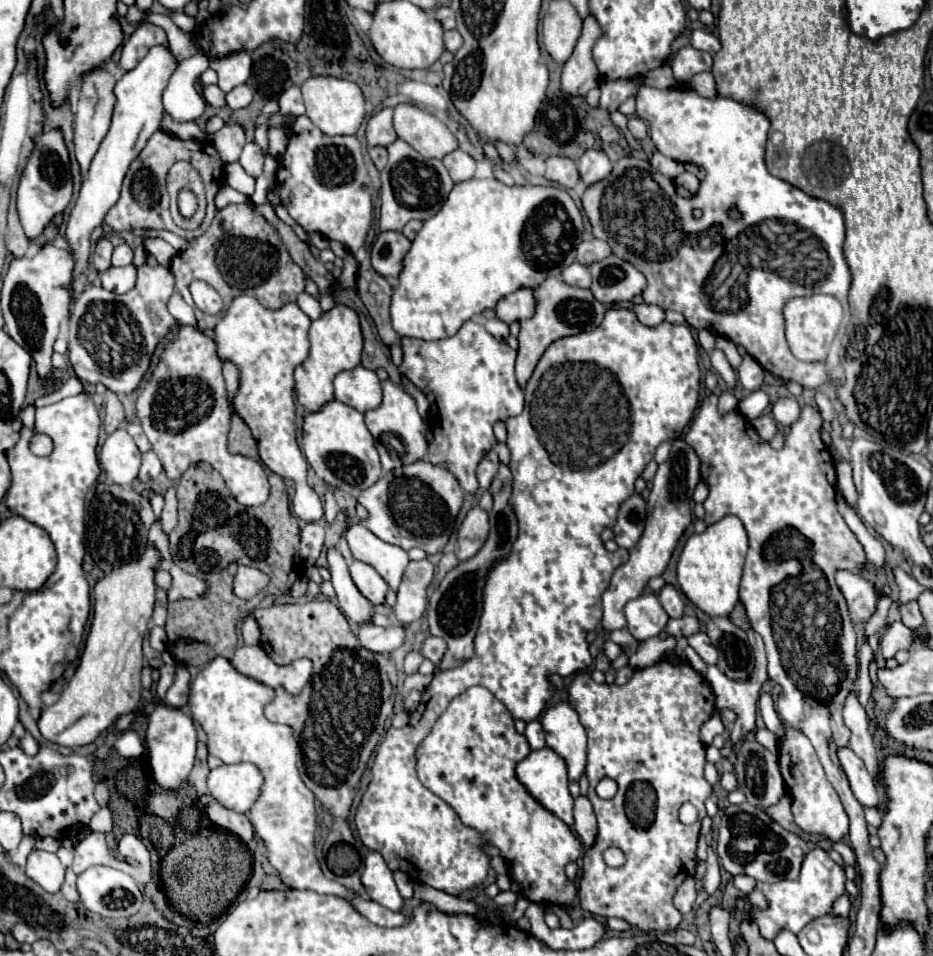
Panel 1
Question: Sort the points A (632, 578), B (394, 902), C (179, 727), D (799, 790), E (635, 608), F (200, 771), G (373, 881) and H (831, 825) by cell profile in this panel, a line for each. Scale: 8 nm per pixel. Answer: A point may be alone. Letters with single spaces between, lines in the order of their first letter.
A
B G
C
D H
E
F

